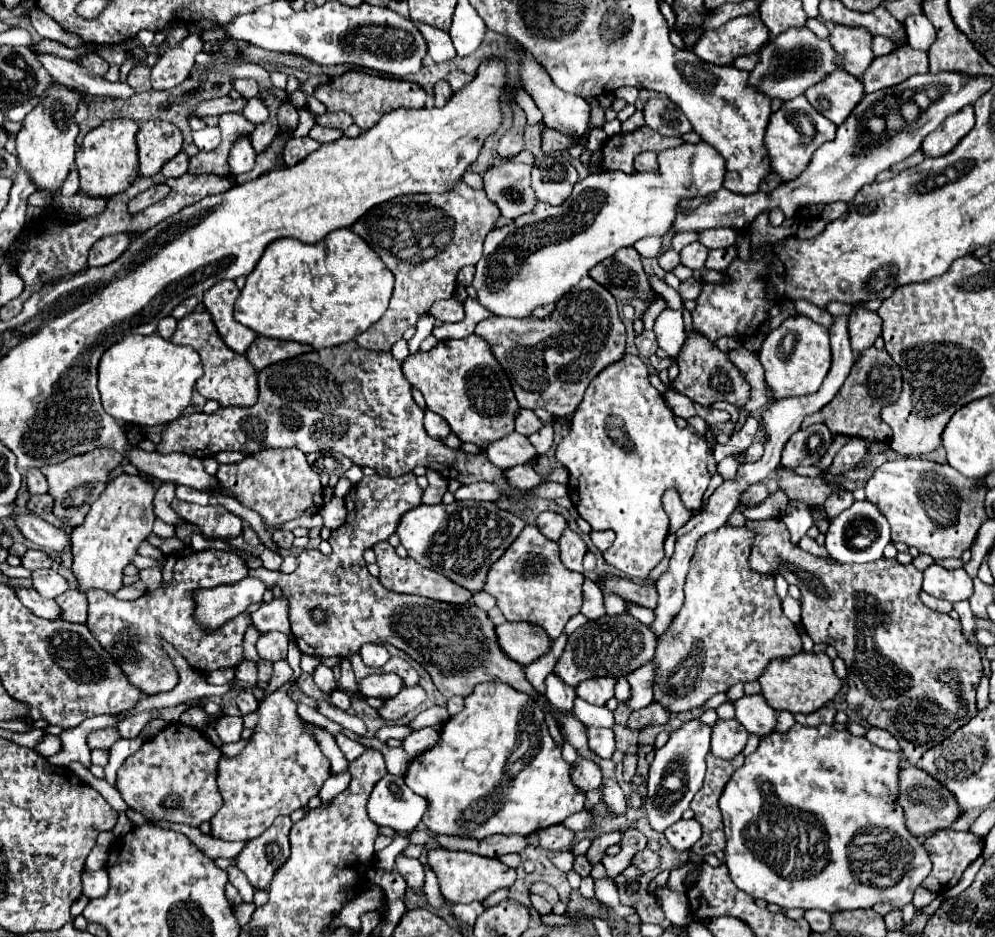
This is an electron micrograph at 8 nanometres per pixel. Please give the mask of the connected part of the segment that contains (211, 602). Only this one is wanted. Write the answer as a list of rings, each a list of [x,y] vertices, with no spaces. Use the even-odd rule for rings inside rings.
[[[247,576],[235,584],[195,592],[197,620],[207,628],[219,628],[223,622],[239,616],[251,604],[263,602],[267,586],[261,578]]]

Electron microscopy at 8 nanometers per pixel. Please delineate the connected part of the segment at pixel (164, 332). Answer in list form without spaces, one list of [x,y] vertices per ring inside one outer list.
[[[167,316],[167,318],[163,318],[163,320],[159,322],[159,328],[157,328],[157,334],[159,334],[161,338],[169,340],[169,338],[173,336],[173,332],[175,332],[175,326],[177,326],[177,320],[175,320],[173,316]]]

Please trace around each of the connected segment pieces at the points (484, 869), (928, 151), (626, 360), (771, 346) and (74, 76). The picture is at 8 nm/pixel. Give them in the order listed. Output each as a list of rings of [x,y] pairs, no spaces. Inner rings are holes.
[[[435,848],[427,852],[427,866],[435,872],[445,900],[453,904],[471,904],[477,900],[481,902],[483,898],[487,898],[487,894],[493,894],[499,888],[509,888],[515,882],[513,868],[505,866],[497,858],[485,858],[471,852],[453,852],[445,848]]]
[[[965,106],[963,110],[959,110],[959,114],[953,114],[951,118],[947,118],[947,122],[943,122],[943,126],[939,126],[939,130],[935,130],[935,134],[929,134],[923,144],[921,144],[921,152],[927,158],[939,158],[949,154],[961,138],[965,138],[975,126],[975,114],[973,114],[973,106]]]
[[[623,354],[621,360],[609,364],[605,370],[601,370],[601,372],[591,380],[589,388],[585,390],[585,396],[583,396],[581,404],[577,406],[577,410],[575,410],[573,416],[571,416],[571,430],[569,430],[569,434],[567,434],[567,436],[559,442],[559,446],[557,446],[557,460],[559,460],[559,462],[569,470],[569,474],[571,474],[571,476],[569,476],[569,496],[571,496],[571,500],[573,500],[573,504],[575,504],[579,516],[581,516],[583,520],[587,520],[587,522],[591,524],[593,530],[613,530],[613,532],[617,534],[615,544],[613,544],[609,550],[603,552],[603,556],[605,556],[605,560],[607,560],[609,564],[613,564],[617,570],[621,570],[621,572],[627,574],[627,576],[647,578],[649,572],[651,572],[651,568],[655,568],[655,566],[661,562],[661,558],[663,558],[663,540],[665,540],[665,536],[667,536],[667,532],[669,532],[669,518],[667,518],[667,514],[665,514],[665,510],[663,510],[663,500],[661,500],[661,498],[663,498],[663,494],[665,494],[669,488],[675,488],[675,490],[681,494],[683,506],[685,506],[685,508],[699,508],[699,506],[701,506],[703,494],[705,494],[705,490],[707,490],[707,486],[709,486],[709,472],[707,472],[707,456],[705,456],[705,450],[707,450],[705,438],[701,438],[701,436],[697,436],[697,434],[693,434],[693,432],[689,432],[689,430],[677,428],[677,424],[675,424],[675,420],[673,420],[673,412],[669,410],[669,406],[667,406],[665,398],[659,394],[659,390],[649,382],[649,370],[647,370],[647,366],[643,364],[643,360],[641,360],[639,356]]]
[[[807,316],[785,318],[781,326],[765,338],[759,350],[759,360],[765,368],[765,382],[773,390],[775,400],[817,392],[831,366],[829,332]]]
[[[37,56],[37,60],[47,68],[47,72],[53,76],[55,82],[65,84],[65,86],[73,86],[83,90],[85,94],[93,94],[93,96],[111,96],[111,98],[129,98],[135,92],[123,84],[123,82],[107,82],[101,76],[93,76],[89,74],[85,68],[77,66],[75,62],[69,60],[61,60],[57,56]]]

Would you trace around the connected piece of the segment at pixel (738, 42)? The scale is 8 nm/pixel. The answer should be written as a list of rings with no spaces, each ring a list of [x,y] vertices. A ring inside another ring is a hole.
[[[723,24],[717,32],[705,32],[693,46],[693,52],[711,64],[731,66],[735,58],[751,52],[759,52],[771,38],[765,26],[741,26]]]

